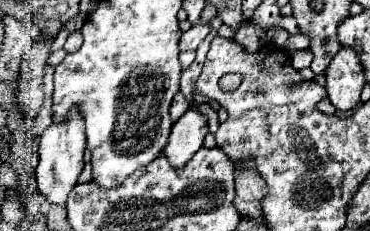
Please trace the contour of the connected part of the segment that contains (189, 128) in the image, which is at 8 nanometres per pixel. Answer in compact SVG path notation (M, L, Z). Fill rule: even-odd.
M191 106L175 124L165 146L165 154L171 166L185 166L185 162L203 146L205 134L209 132L207 118Z

